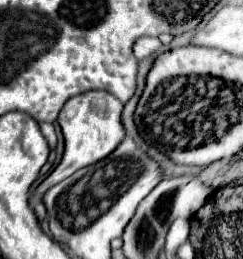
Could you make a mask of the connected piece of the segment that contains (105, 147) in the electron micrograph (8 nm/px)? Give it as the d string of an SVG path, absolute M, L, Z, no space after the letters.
M104 90L84 92L80 96L70 98L64 104L64 108L60 110L60 118L58 118L58 124L62 128L64 142L66 142L64 154L62 154L60 164L38 184L38 188L32 194L32 202L42 200L42 196L54 184L72 176L80 168L86 168L86 166L92 166L94 162L104 160L106 156L110 156L120 146L120 142L124 140L124 128L120 124L120 112L122 112L122 102Z

